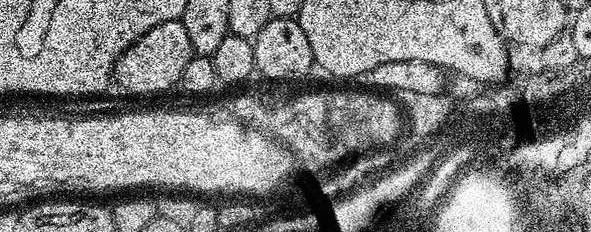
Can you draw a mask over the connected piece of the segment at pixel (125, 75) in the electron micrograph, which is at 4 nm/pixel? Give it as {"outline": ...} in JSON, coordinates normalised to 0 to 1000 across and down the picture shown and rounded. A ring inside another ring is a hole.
{"outline":[[[306,82],[274,95],[274,112],[261,112],[234,181],[227,181],[196,254],[193,345],[210,397],[223,414],[264,414],[269,397],[296,384],[308,336],[308,302],[315,302],[315,267],[328,237],[321,147],[315,138]]]}

